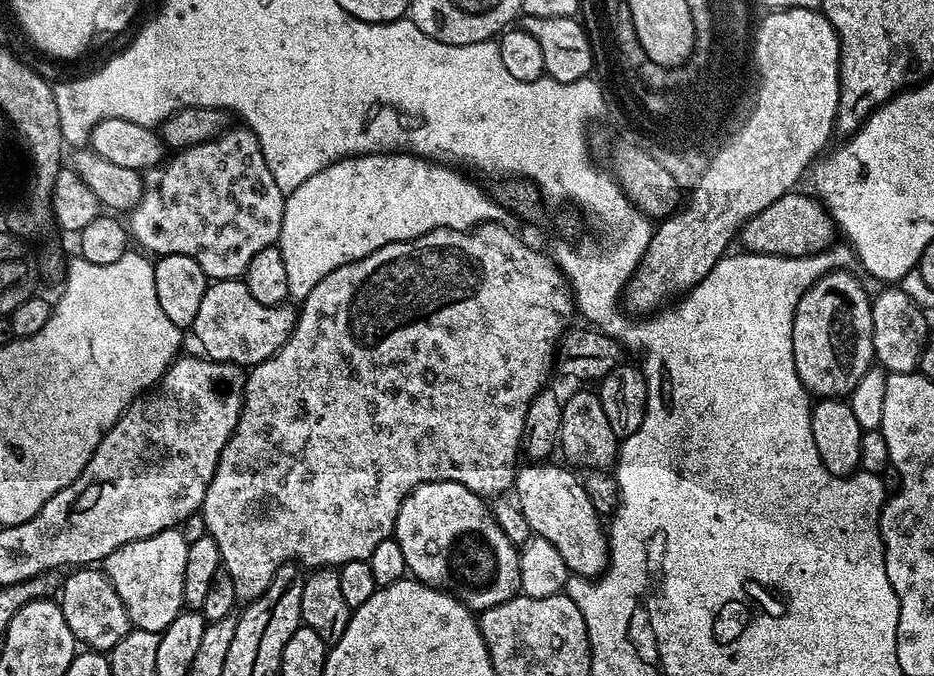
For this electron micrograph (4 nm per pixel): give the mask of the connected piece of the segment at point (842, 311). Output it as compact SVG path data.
M833 270L804 291L798 306L794 310L792 327L792 349L794 366L802 386L816 398L848 398L854 386L862 382L862 374L873 367L874 342L872 341L872 320L870 292L860 285L860 280L852 270Z

